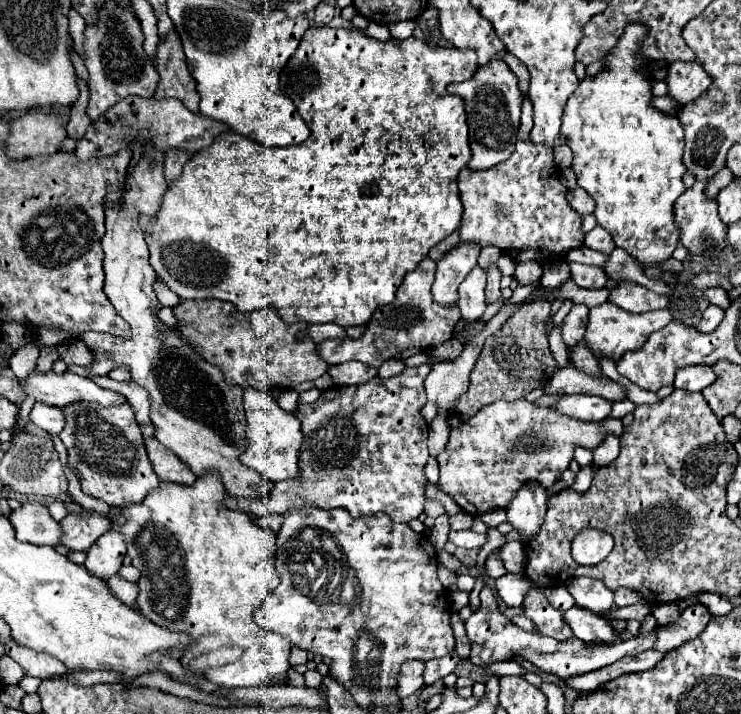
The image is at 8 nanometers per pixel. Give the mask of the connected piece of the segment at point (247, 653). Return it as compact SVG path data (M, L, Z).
M209 470L191 486L161 482L161 486L151 490L143 502L117 508L125 518L123 524L115 522L111 516L107 518L111 520L111 530L117 530L125 536L127 556L141 572L141 578L137 580L137 606L141 614L167 630L187 632L195 638L195 644L187 652L185 660L195 658L207 650L233 644L243 650L241 658L217 670L209 670L205 674L209 682L221 686L261 686L267 678L283 682L287 680L291 642L287 642L287 638L281 634L259 628L253 620L257 606L279 584L279 574L275 570L275 534L261 528L253 514L223 506L223 498L227 496L229 494L219 474Z

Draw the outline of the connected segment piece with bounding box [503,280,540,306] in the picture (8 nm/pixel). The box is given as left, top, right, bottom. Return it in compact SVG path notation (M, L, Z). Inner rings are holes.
M540 280L533 284L519 286L519 288L513 292L513 296L511 296L509 300L505 300L505 302L503 302L503 306L507 306L507 304L519 304L519 302L527 300L527 298L529 298L529 294L531 294L538 286L540 286Z

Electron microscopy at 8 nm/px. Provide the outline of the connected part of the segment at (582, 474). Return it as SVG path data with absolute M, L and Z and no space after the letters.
M593 464L582 467L577 473L576 480L571 485L571 488L577 492L586 492L591 485L595 471L596 467Z

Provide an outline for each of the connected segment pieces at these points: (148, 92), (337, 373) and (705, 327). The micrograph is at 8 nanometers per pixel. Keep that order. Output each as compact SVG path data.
M107 2L107 6L101 10L99 22L85 30L85 66L89 70L89 106L87 114L91 120L97 120L101 114L105 114L111 106L115 106L119 100L127 96L141 96L141 98L153 98L159 82L159 74L151 62L147 62L147 54L143 52L143 32L137 16L129 8L119 8L115 2Z
M347 362L339 366L329 366L329 376L335 384L365 384L377 376L377 370L361 362Z
M709 306L709 308L703 312L701 322L697 324L697 330L699 330L699 332L703 332L703 334L713 332L713 330L721 324L723 314L725 314L725 312L723 312L719 306Z

